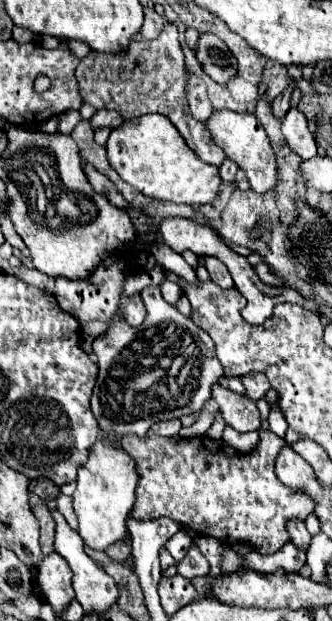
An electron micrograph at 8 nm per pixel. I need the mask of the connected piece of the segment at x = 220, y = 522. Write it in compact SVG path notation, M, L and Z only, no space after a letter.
M270 430L260 432L260 440L250 454L236 452L224 440L210 440L208 436L194 436L194 438L162 438L154 432L142 440L138 436L124 436L122 448L134 458L138 468L138 492L136 492L136 506L132 516L138 520L152 520L158 516L168 516L178 524L192 528L200 536L214 536L224 544L234 544L238 540L246 540L262 554L272 554L290 542L286 532L286 520L304 520L314 510L314 502L296 490L290 490L280 484L274 474L274 462L278 452L286 446L284 438L278 438Z

